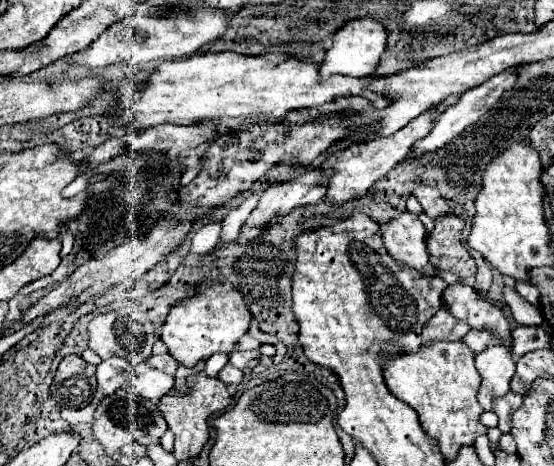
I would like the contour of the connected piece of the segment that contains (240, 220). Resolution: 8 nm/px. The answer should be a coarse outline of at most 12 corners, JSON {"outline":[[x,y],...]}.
{"outline":[[271,180],[227,214],[219,240],[237,238],[241,226],[259,204]]}

